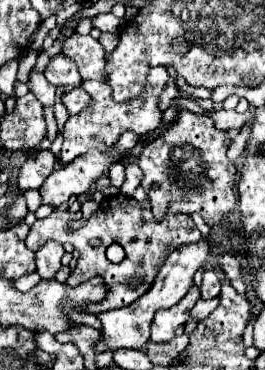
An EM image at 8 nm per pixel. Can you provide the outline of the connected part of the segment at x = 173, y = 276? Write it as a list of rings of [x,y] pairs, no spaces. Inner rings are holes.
[[[201,238],[195,244],[185,244],[177,250],[173,250],[169,254],[169,258],[165,260],[165,264],[161,266],[149,292],[145,292],[141,298],[137,298],[129,306],[97,314],[97,318],[103,322],[103,330],[101,330],[103,338],[101,338],[101,342],[97,342],[97,352],[119,350],[119,348],[143,348],[149,342],[149,328],[151,328],[151,320],[153,320],[155,312],[161,308],[175,306],[187,294],[189,286],[193,284],[193,274],[205,266],[209,256],[213,254],[213,246],[215,246],[215,242]]]

